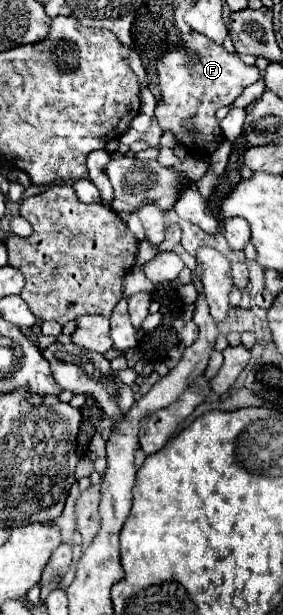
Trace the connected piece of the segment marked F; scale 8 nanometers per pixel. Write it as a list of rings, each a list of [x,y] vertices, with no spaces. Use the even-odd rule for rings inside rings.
[[[191,32],[183,46],[167,52],[157,62],[157,76],[161,100],[155,106],[155,116],[159,120],[159,126],[161,130],[171,132],[177,142],[187,146],[187,150],[195,156],[213,154],[225,140],[215,112],[221,106],[231,106],[245,86],[261,78],[257,66],[241,62],[237,54],[229,54],[223,46],[197,32]],[[185,120],[191,120],[193,128],[185,128]]]

